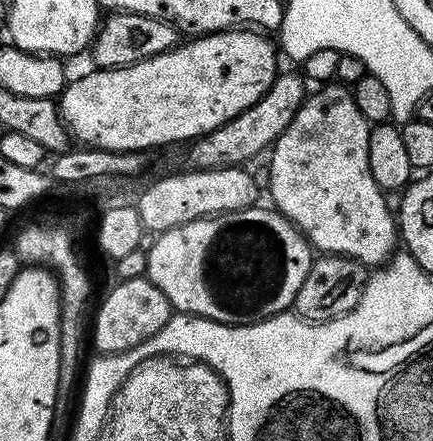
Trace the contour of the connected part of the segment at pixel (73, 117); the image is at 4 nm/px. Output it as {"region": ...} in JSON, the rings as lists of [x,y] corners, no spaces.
{"region":[[[259,30],[214,32],[180,42],[166,52],[124,68],[91,70],[88,76],[72,79],[64,87],[57,100],[59,115],[80,145],[104,152],[147,152],[166,144],[179,144],[182,140],[194,142],[249,110],[271,89],[277,75],[277,48],[263,36],[266,35]]]}

